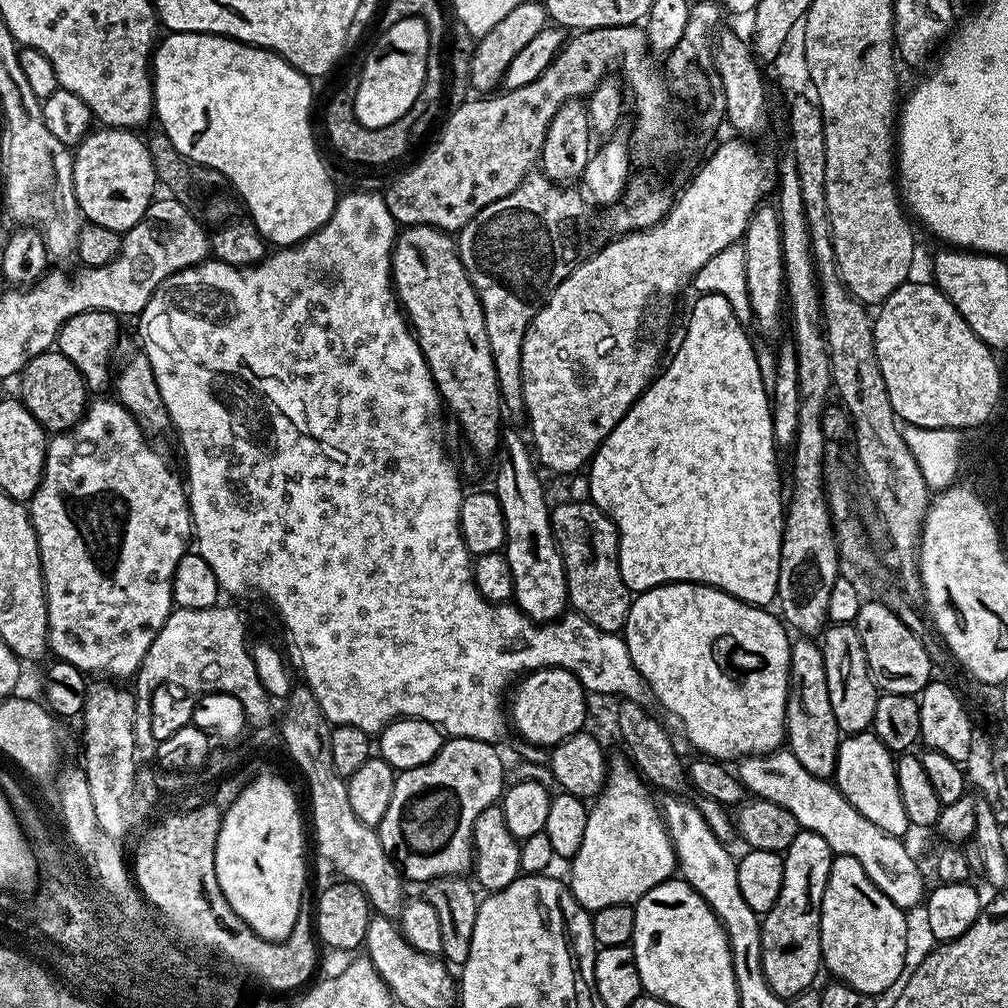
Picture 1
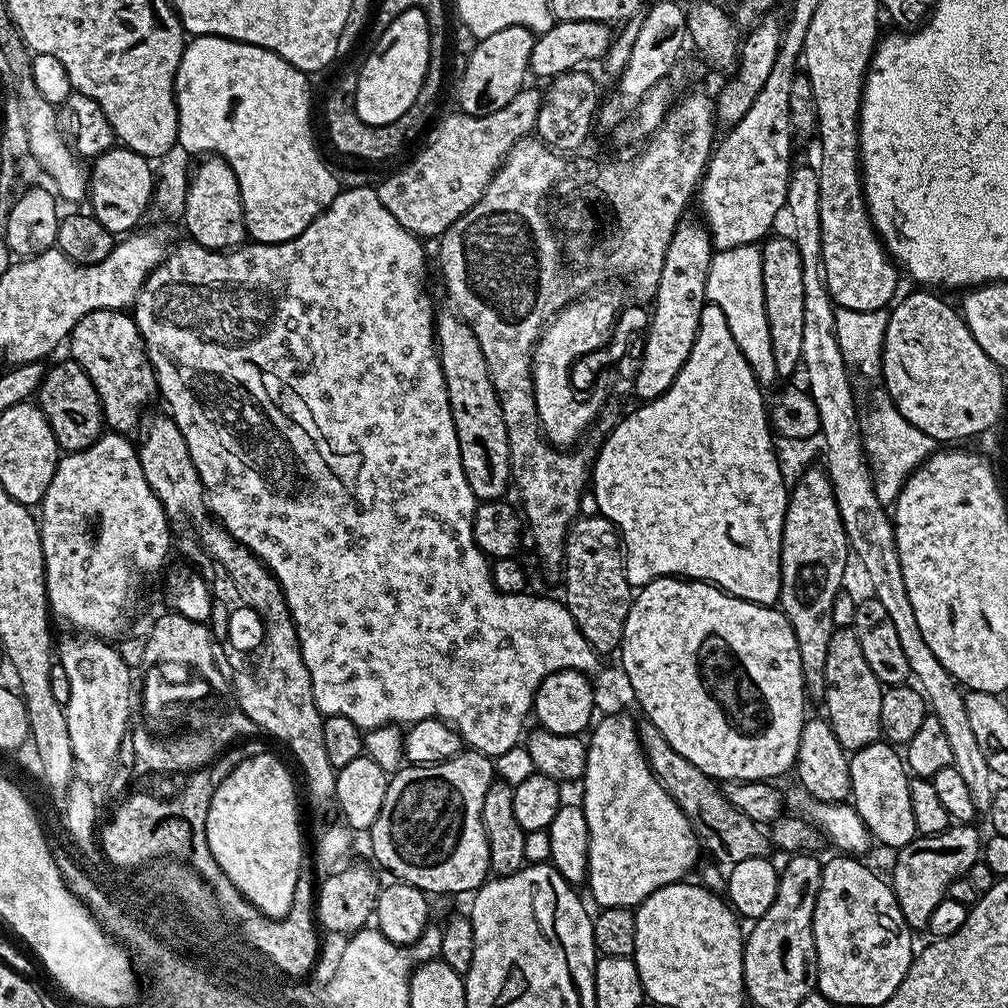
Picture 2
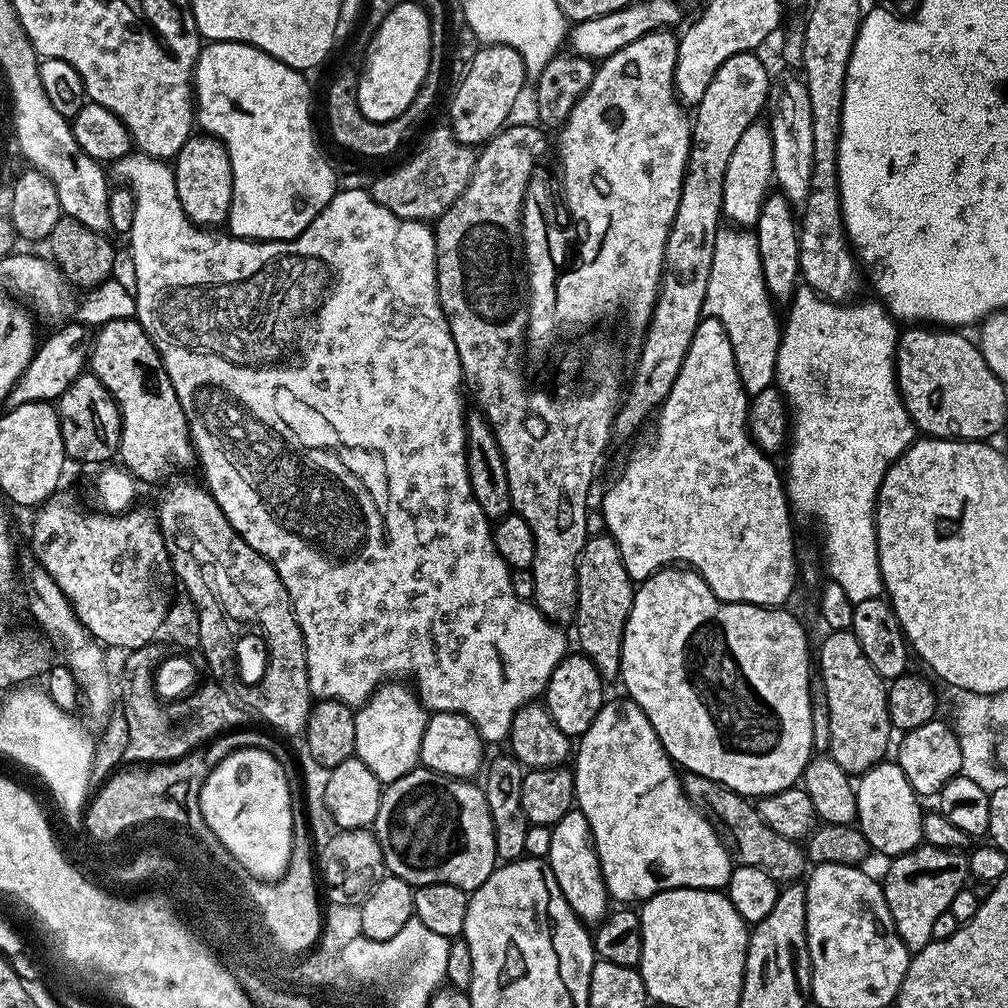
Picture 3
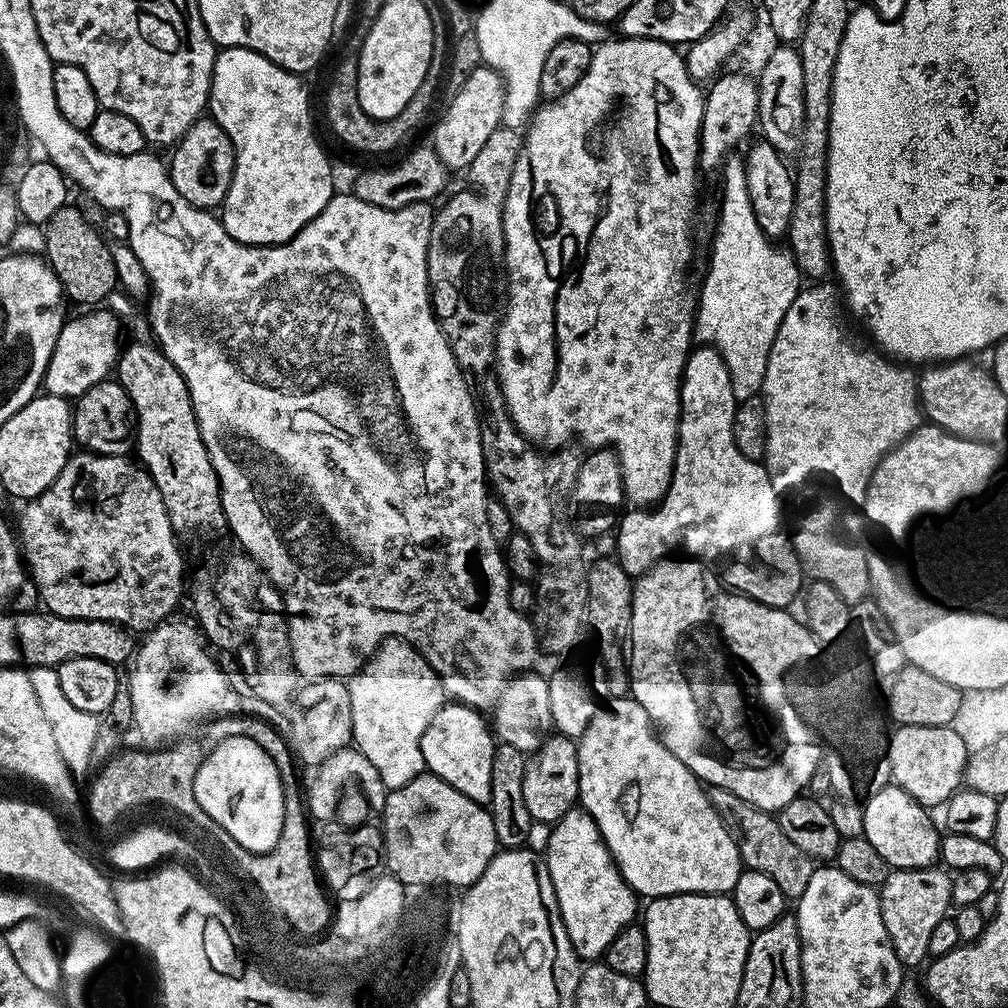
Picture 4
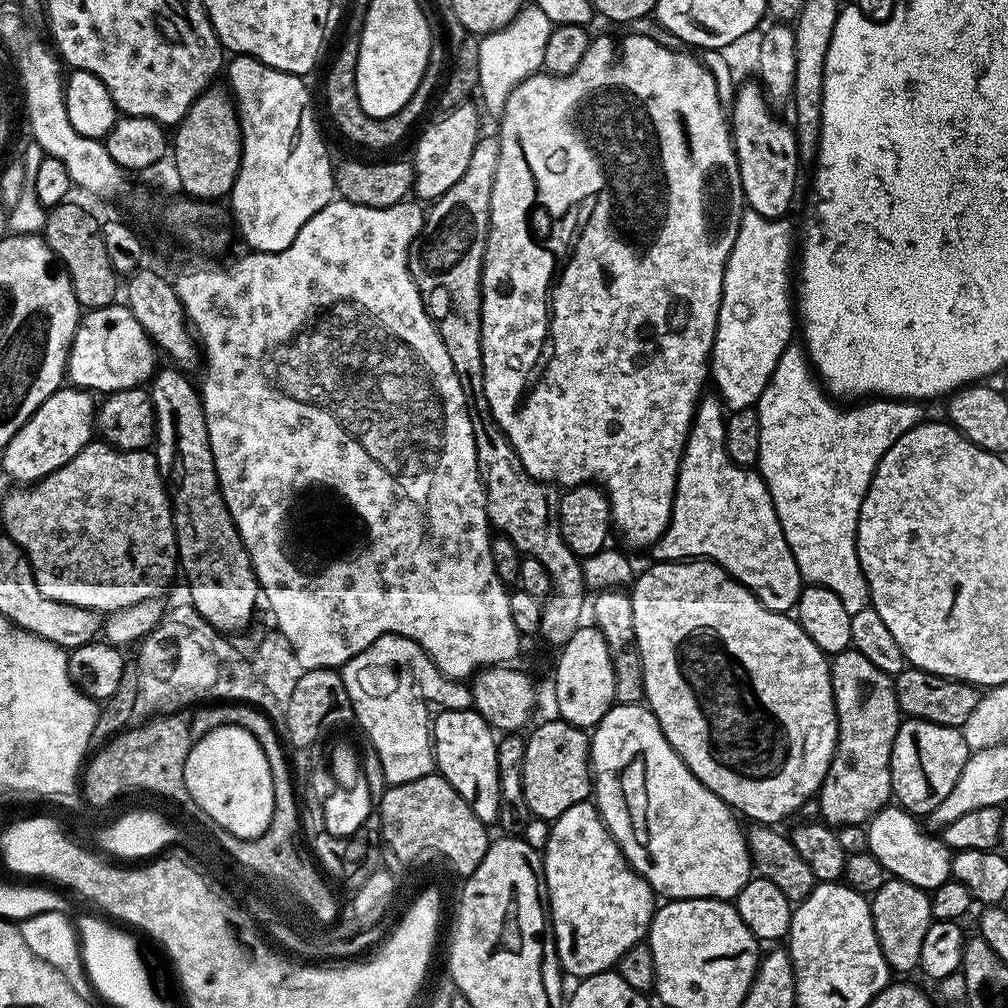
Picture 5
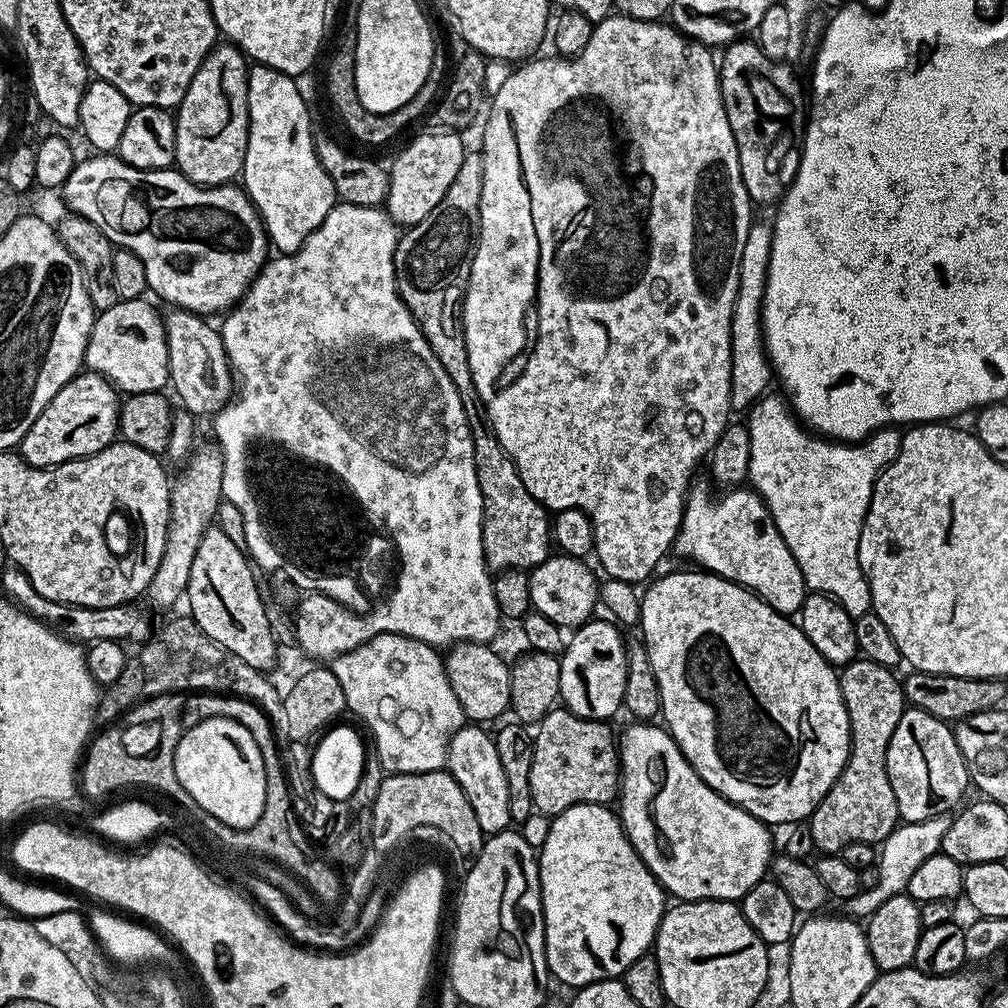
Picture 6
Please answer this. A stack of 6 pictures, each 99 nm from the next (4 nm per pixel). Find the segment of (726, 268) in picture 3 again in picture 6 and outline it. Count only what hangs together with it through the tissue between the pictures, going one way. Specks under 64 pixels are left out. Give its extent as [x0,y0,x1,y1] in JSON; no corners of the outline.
[731,222,772,411]

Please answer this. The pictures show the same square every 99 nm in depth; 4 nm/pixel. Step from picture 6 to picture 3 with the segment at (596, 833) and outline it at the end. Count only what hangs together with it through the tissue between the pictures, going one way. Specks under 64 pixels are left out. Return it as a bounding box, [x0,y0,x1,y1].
[546,810,610,922]

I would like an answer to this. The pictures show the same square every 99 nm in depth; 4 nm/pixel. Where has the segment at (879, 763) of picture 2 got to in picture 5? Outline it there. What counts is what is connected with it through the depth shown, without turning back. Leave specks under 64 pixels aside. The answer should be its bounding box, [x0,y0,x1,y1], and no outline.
[866,806,952,890]

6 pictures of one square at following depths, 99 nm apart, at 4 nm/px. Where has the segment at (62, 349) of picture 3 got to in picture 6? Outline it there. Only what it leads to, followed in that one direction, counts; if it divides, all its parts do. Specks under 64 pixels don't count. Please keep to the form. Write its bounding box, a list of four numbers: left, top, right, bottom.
[84,299,170,394]

